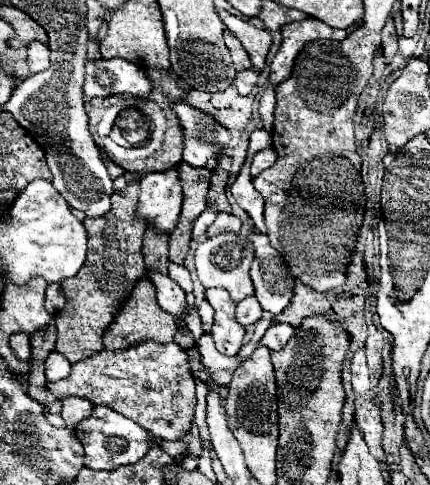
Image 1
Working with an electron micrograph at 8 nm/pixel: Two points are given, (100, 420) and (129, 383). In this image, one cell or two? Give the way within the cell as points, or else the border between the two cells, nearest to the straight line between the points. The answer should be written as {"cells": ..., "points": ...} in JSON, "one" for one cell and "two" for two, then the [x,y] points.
{"cells":"two","points":[[95,405],[109,406],[112,410],[133,420],[142,428],[145,428],[145,431],[151,432],[155,436]]}

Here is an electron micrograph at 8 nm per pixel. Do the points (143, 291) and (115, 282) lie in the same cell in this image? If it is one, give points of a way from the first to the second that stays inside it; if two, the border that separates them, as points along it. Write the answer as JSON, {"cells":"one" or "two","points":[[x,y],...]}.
{"cells":"two","points":[[112,323],[114,318],[120,313],[122,306],[126,304],[128,298],[132,295],[132,290],[138,283],[138,280],[141,277],[148,276]]}

